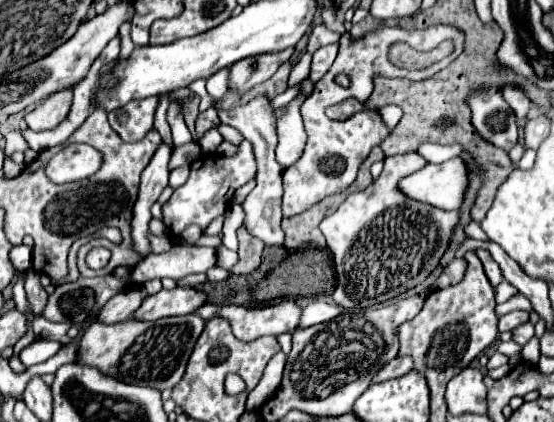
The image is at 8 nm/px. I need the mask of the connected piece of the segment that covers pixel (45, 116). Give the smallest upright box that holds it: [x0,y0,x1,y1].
[25,90,73,132]

